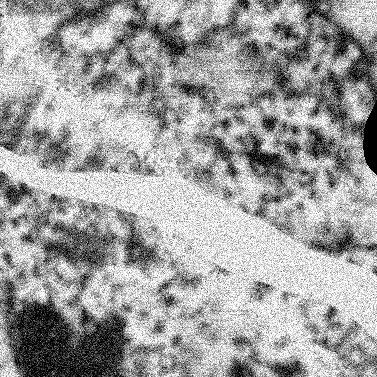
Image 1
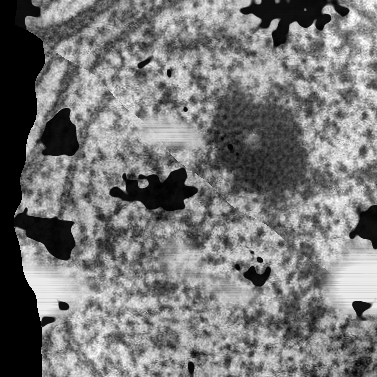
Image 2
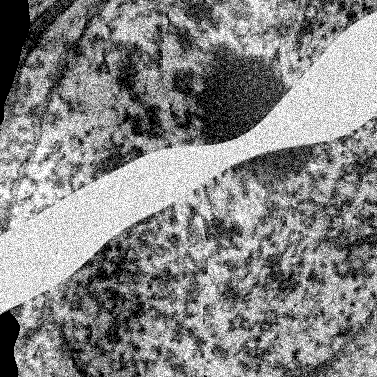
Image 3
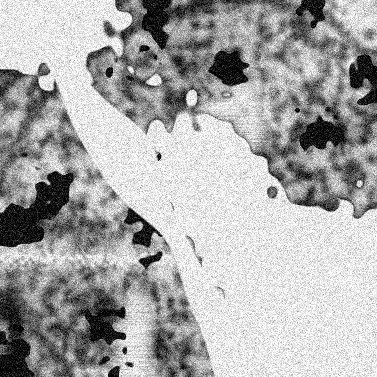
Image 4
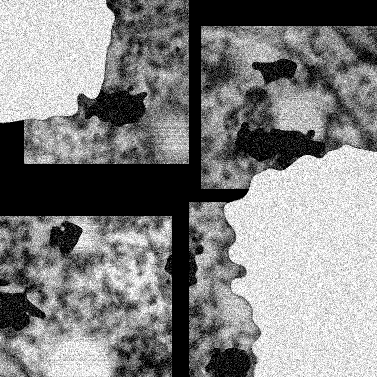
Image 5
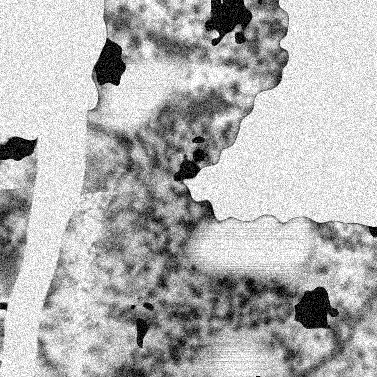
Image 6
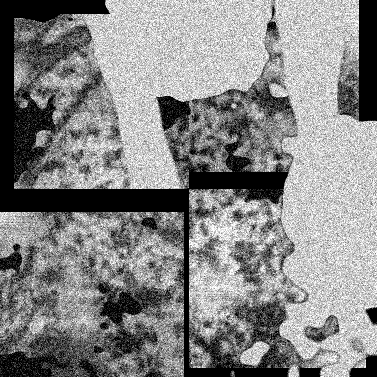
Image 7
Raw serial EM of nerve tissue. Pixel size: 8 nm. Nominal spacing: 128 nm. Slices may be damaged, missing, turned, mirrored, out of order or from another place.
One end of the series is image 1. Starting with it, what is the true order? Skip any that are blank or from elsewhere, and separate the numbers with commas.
1, 6, 5, 7, 2, 3, 4

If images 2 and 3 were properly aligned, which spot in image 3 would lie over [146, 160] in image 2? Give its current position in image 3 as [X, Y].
[107, 119]

